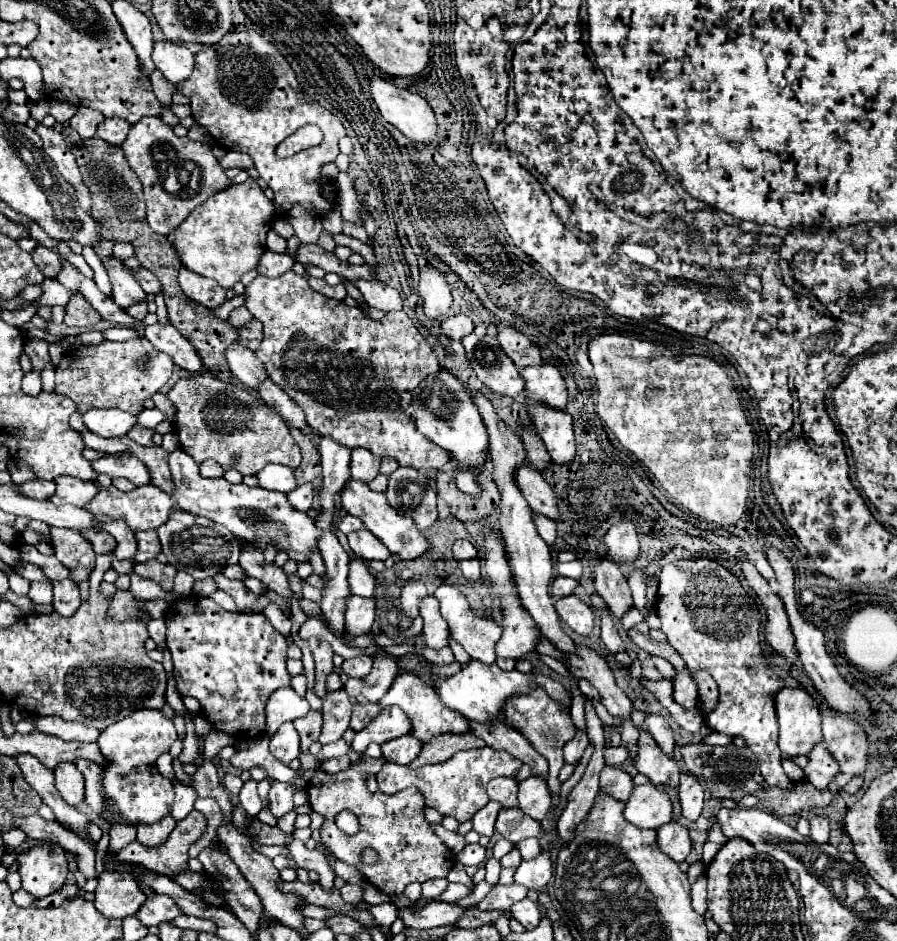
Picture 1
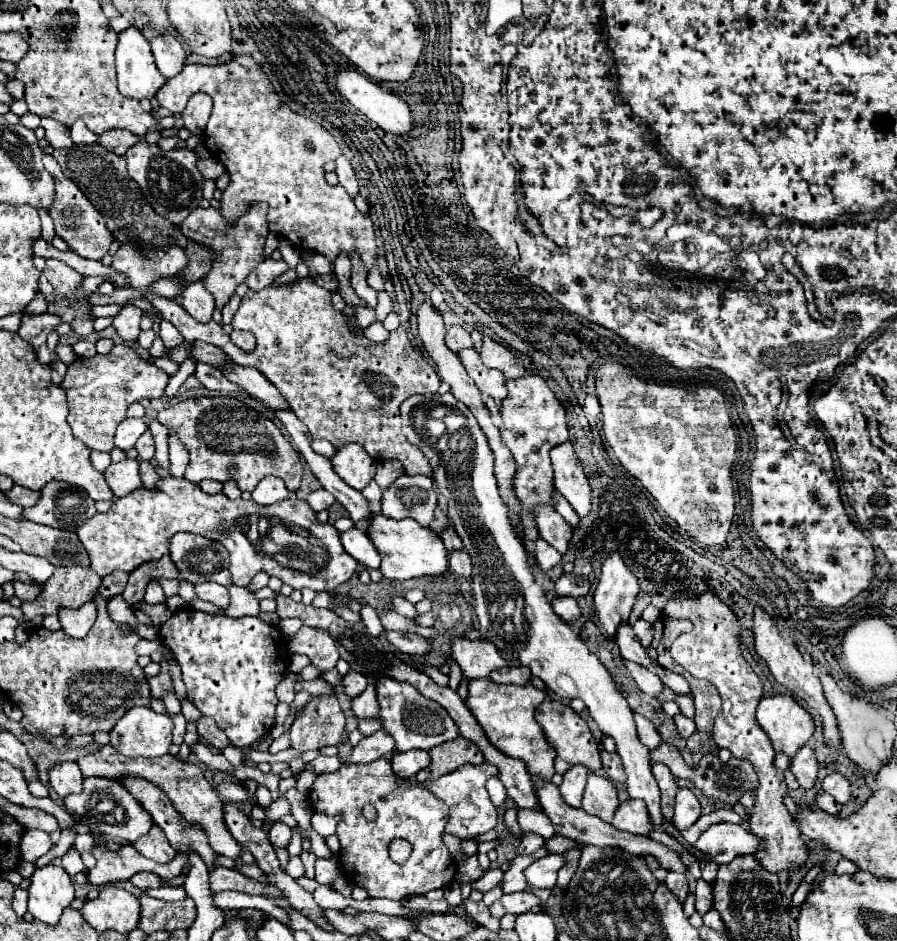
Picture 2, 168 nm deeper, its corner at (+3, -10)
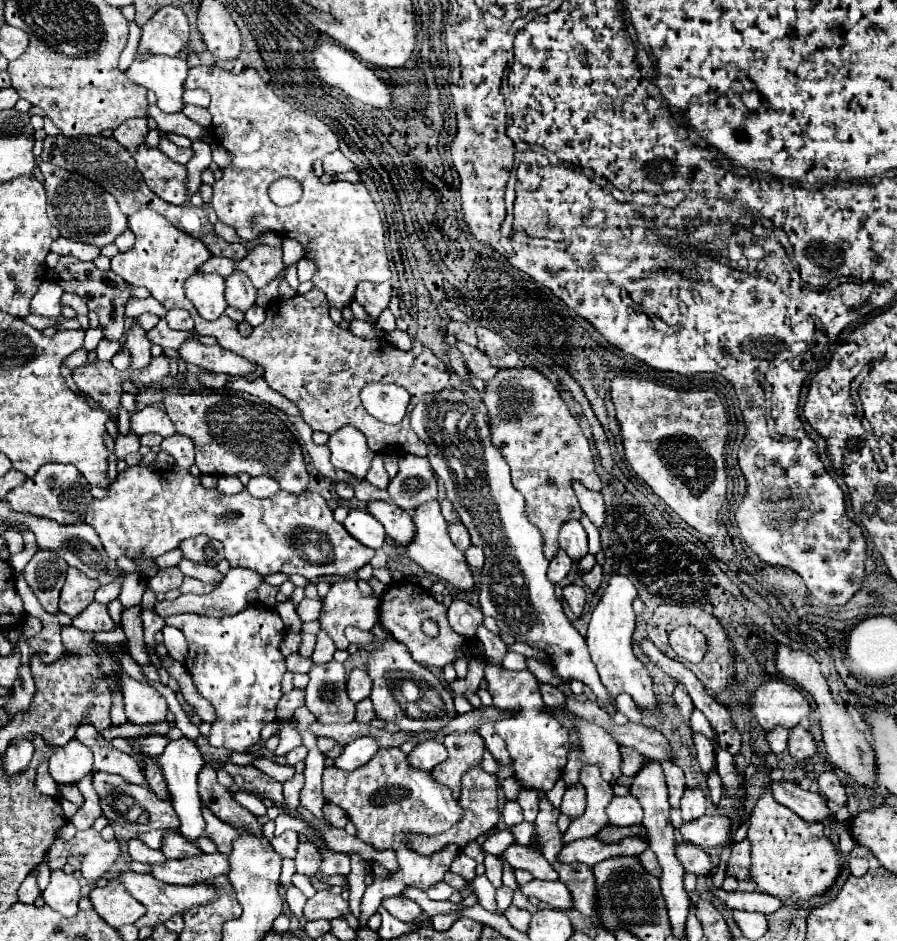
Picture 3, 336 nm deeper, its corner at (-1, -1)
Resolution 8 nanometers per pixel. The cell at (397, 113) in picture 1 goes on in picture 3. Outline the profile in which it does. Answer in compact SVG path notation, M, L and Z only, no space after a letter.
M316 43L316 47L312 49L312 61L314 61L314 69L318 73L318 79L324 81L330 87L338 87L344 93L348 93L350 97L374 105L378 109L388 107L392 103L392 93L390 87L384 85L370 67L366 67L358 57L354 57L352 53L348 53L346 49L342 49L336 43Z

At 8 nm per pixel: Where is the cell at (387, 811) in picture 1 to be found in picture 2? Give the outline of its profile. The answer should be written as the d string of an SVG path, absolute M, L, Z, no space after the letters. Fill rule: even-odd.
M380 758L370 764L346 764L332 774L320 774L310 790L310 804L314 812L344 814L336 826L336 836L340 840L340 868L344 876L354 886L364 888L370 898L404 900L406 896L444 888L456 876L456 864L442 842L448 806L424 788L396 786L394 780L396 776L390 768L390 760ZM368 802L372 802L378 810L378 818L374 822L368 822L362 816L362 806ZM392 838L404 838L412 844L412 856L408 862L392 862L388 856Z

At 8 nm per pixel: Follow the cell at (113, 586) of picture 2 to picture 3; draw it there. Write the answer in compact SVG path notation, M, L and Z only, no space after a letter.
M118 577L118 581L114 581L114 583L108 583L108 585L100 587L96 591L96 601L108 605L110 601L114 601L120 595L120 587L122 587L122 577Z

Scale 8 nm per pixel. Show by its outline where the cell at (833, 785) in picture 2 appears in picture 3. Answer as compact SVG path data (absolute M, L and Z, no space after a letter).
M824 771L818 779L820 793L834 805L844 805L846 803L846 791L840 783L840 779L832 771Z

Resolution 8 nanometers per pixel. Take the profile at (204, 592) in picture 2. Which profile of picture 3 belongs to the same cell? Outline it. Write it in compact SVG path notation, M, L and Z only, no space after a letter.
M184 577L182 585L180 585L180 593L198 593L198 595L202 595L202 593L210 593L214 587L216 585L212 585L212 583L202 583L198 579Z

